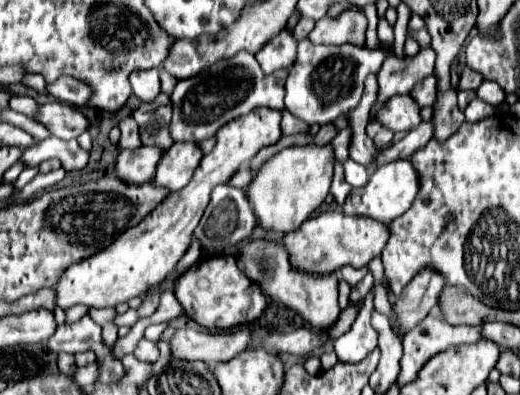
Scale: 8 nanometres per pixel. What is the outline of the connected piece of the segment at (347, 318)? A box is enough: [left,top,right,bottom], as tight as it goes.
[329,305,359,339]

